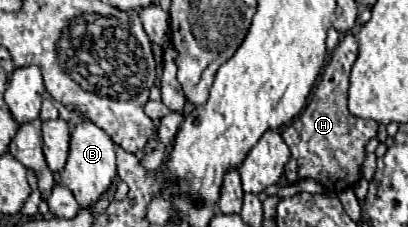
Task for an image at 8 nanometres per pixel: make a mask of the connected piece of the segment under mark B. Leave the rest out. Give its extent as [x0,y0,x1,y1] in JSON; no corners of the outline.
[62,122,118,208]

